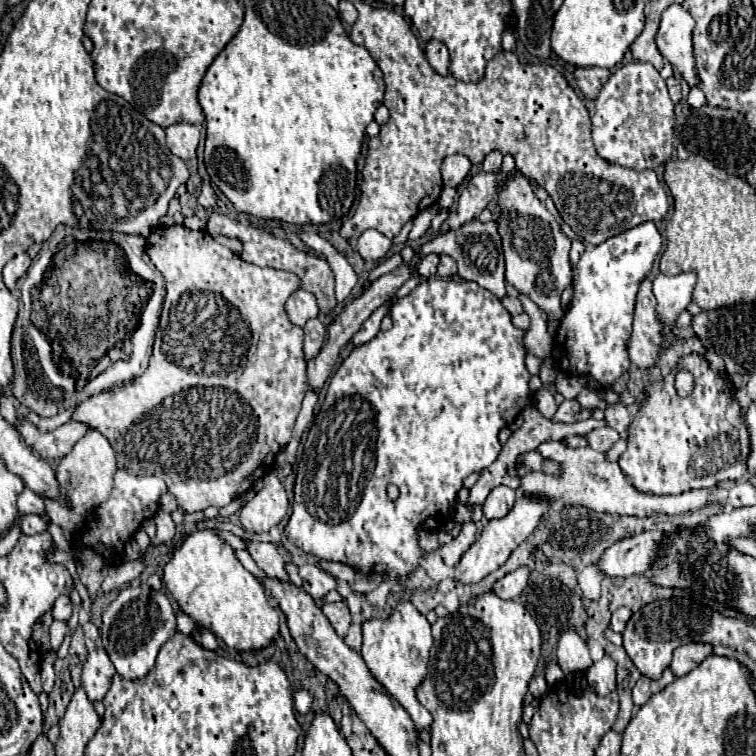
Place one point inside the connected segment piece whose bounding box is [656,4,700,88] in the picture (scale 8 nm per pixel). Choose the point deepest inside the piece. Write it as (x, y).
(674, 39)

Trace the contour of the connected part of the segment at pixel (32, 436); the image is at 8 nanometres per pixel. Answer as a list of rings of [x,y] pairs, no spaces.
[[[20,420],[20,434],[28,446],[32,446],[42,458],[62,458],[66,456],[74,444],[88,432],[88,428],[80,422],[68,422],[58,426],[54,432],[40,432],[34,424]]]

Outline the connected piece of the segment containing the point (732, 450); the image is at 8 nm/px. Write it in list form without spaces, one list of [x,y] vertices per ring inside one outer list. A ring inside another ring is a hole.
[[[690,354],[680,358],[678,366],[660,382],[650,384],[646,394],[646,404],[638,406],[630,424],[628,448],[618,460],[630,484],[638,492],[656,496],[682,494],[692,488],[710,488],[720,482],[738,480],[748,472],[746,458],[750,442],[740,406],[732,398],[728,380],[710,370],[704,355]],[[686,368],[694,374],[696,388],[688,398],[680,398],[674,388],[674,374],[676,370]],[[712,442],[720,444],[722,464],[718,464],[718,446],[712,446]]]

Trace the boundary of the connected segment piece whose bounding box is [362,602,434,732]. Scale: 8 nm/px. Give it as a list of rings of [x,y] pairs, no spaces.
[[[400,602],[388,620],[368,620],[362,626],[364,644],[362,658],[374,678],[384,686],[384,690],[394,696],[400,706],[410,714],[418,732],[430,730],[432,716],[430,712],[416,700],[416,688],[422,684],[426,676],[426,664],[432,648],[432,632],[426,616],[422,616],[410,602]]]

